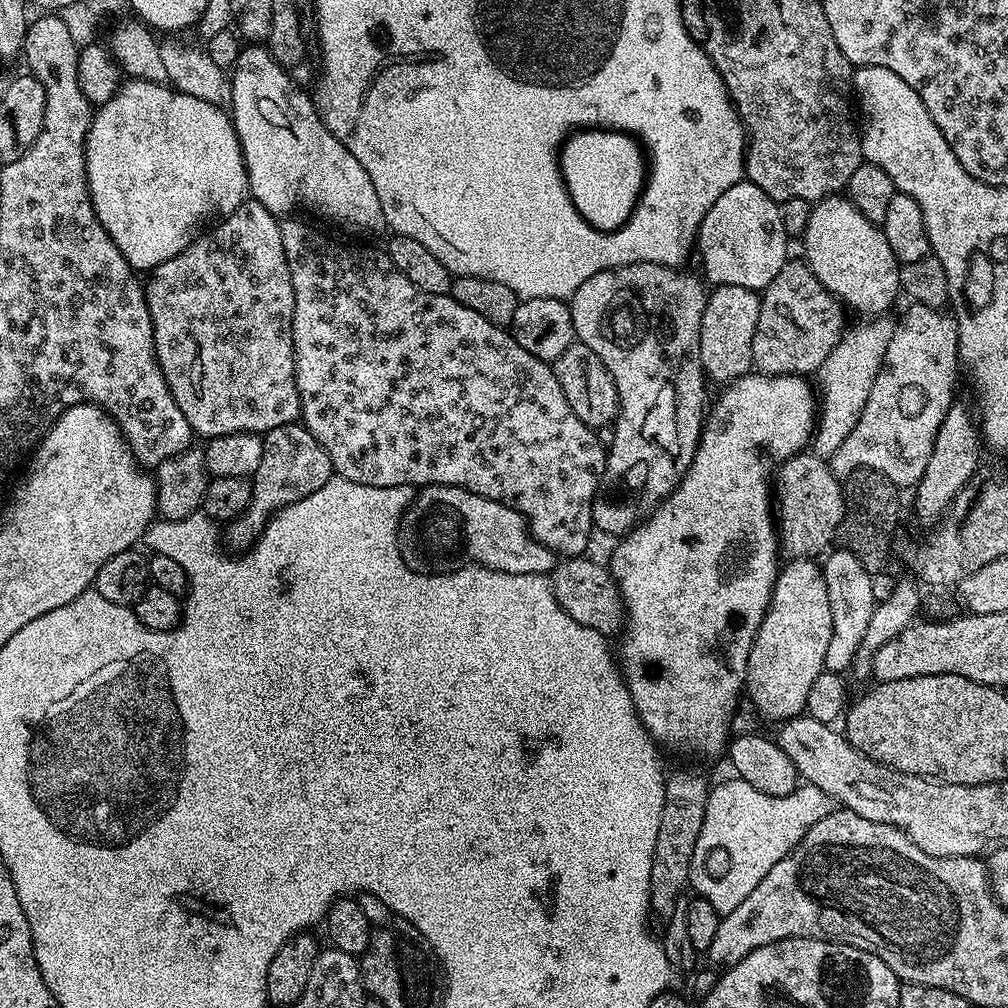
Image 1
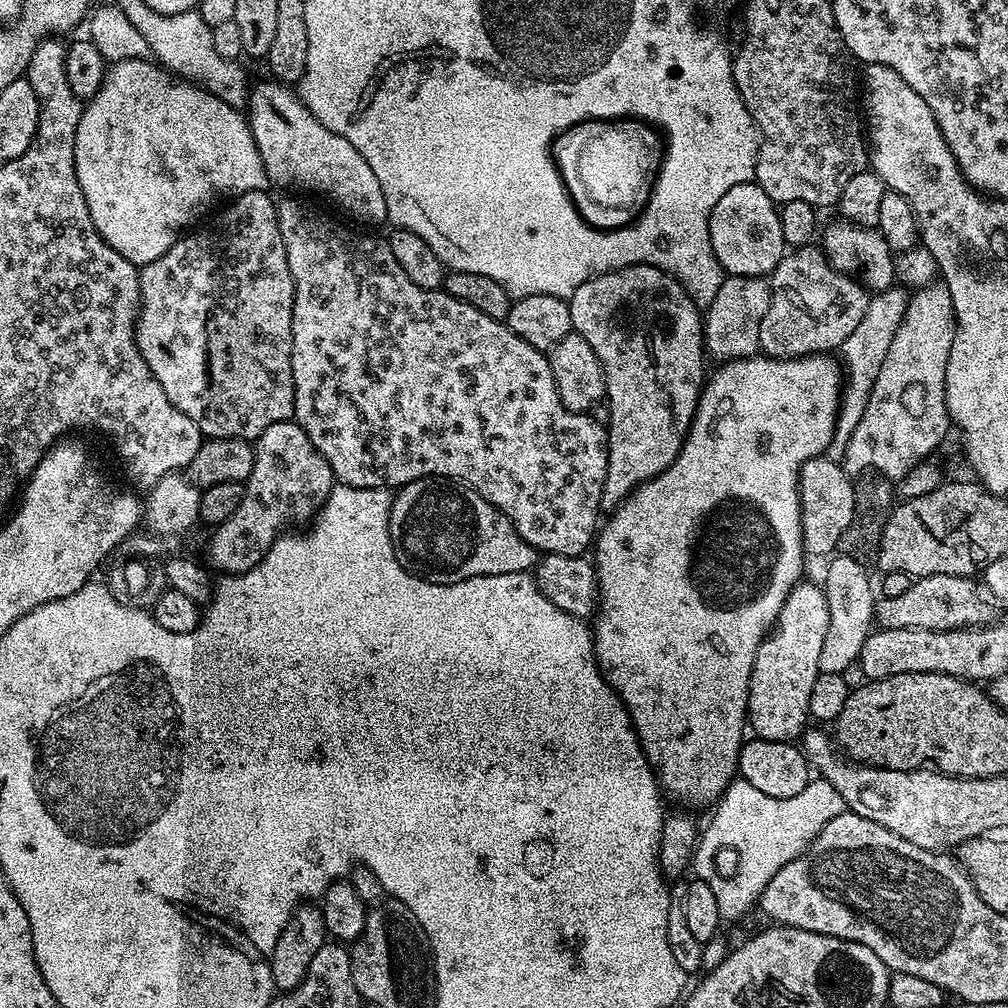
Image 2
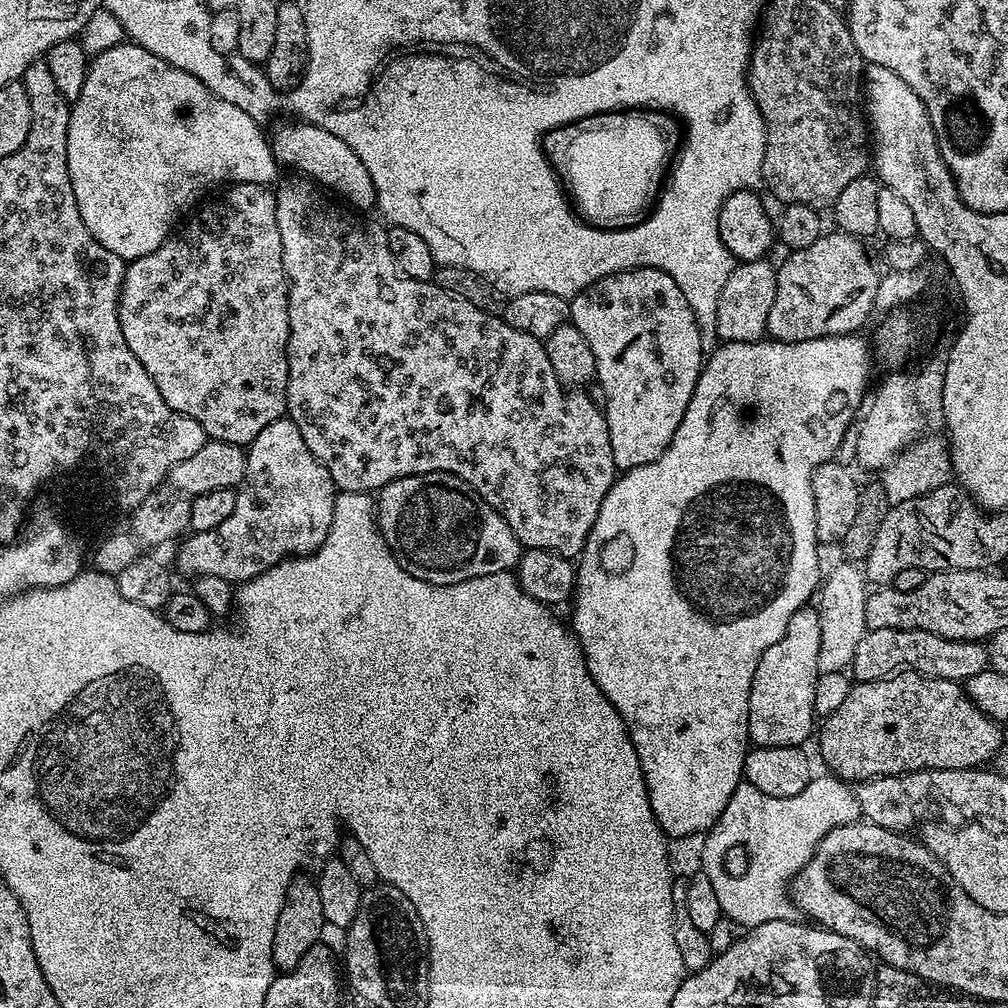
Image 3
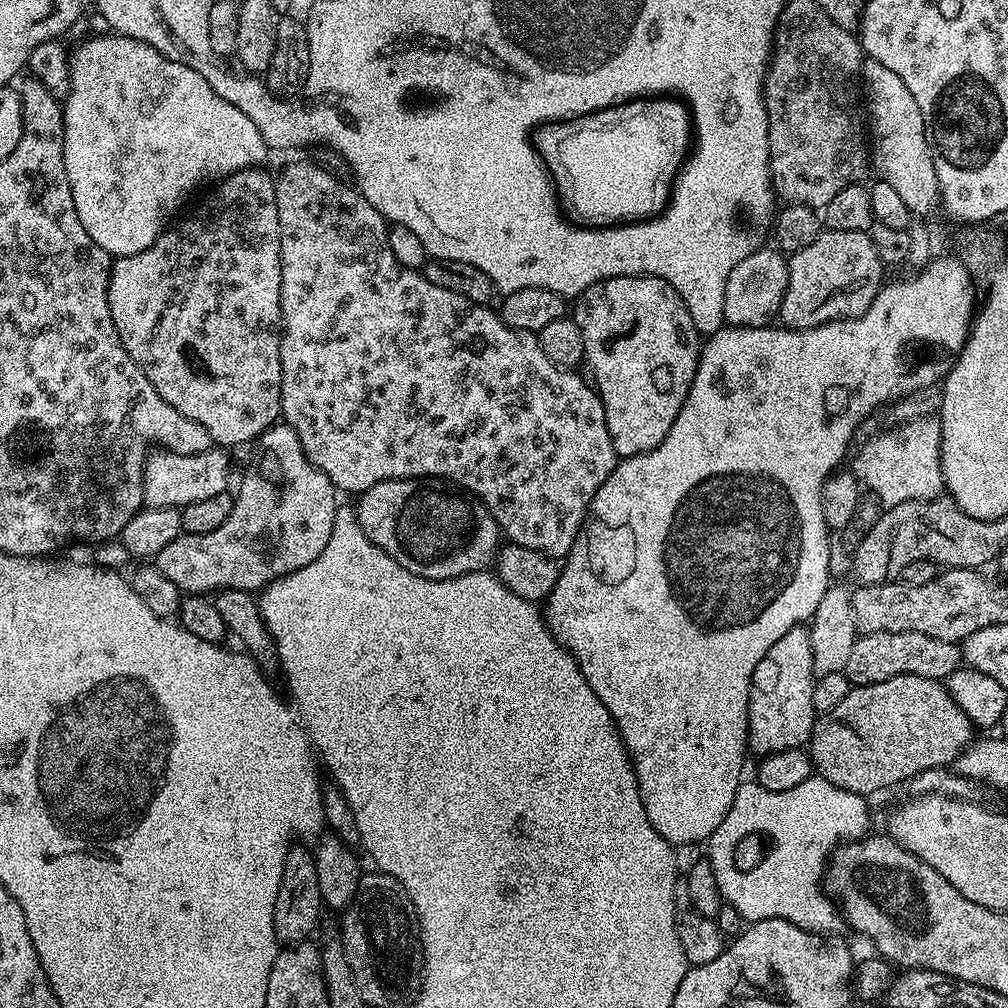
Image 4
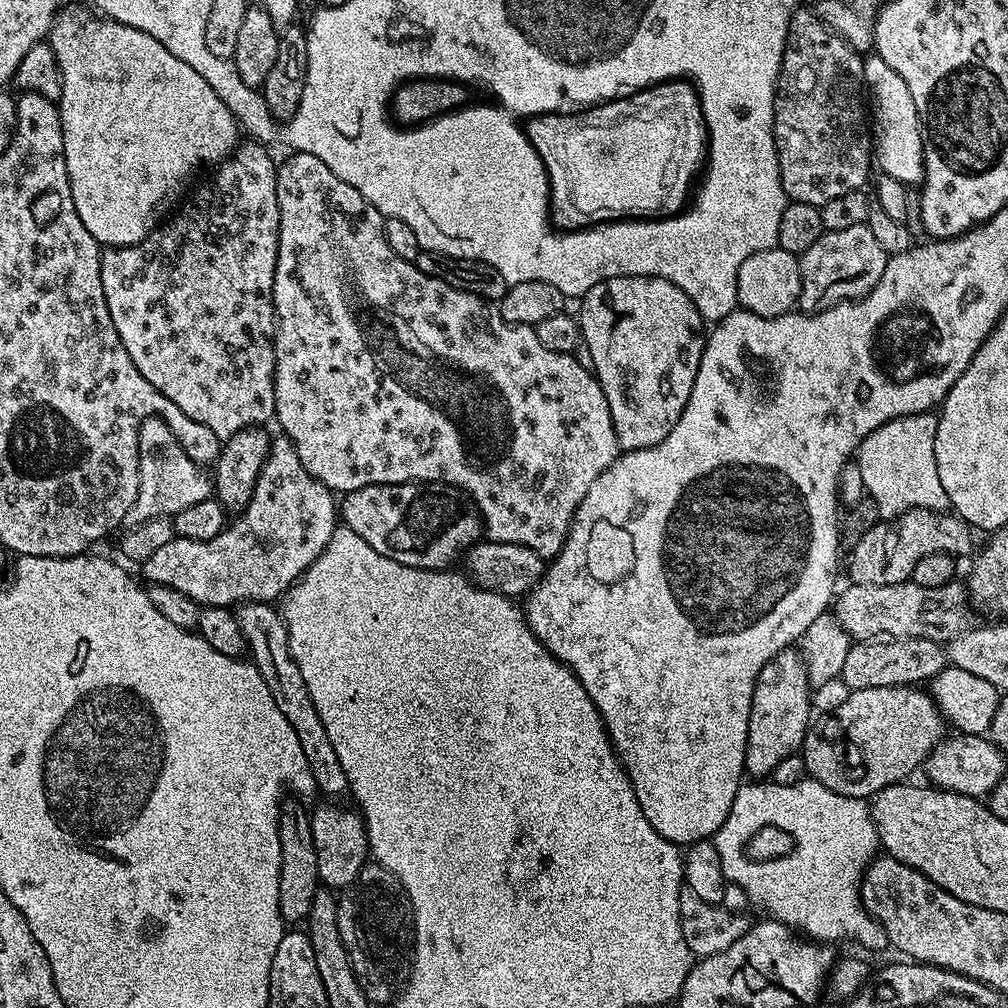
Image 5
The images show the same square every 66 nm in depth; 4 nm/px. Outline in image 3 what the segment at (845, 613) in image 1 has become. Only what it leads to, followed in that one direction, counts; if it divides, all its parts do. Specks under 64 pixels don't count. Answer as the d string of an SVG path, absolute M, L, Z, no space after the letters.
M840 562L832 573L823 577L818 588L818 611L822 638L818 642L818 670L820 672L844 672L851 669L854 649L862 642L866 626L866 598L869 589L866 585L864 569L856 562Z

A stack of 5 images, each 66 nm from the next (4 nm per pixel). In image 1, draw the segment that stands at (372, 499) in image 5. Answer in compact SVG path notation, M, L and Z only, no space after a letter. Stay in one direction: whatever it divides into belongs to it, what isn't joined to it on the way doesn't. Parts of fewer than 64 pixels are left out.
M426 484L413 495L400 520L400 553L406 566L415 572L443 574L475 566L505 572L511 576L548 576L558 563L557 553L538 542L528 529L524 515L505 504L474 494L457 484Z

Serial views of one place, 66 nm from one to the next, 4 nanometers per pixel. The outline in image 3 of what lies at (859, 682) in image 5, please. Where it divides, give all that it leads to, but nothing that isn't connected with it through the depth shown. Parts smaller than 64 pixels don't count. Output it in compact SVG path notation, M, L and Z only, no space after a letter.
M883 628L865 632L862 642L854 649L851 675L859 682L881 680L895 672L921 672L943 680L967 682L974 674L989 667L989 649L974 640L951 640L926 630Z

